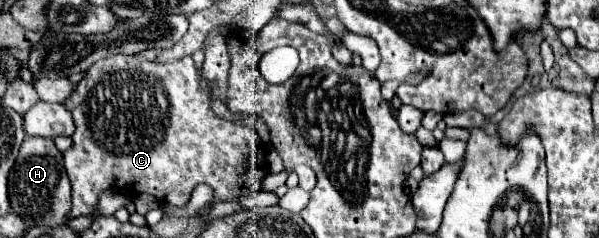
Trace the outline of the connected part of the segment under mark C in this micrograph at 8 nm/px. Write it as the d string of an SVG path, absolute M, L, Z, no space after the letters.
M113 55L95 63L85 73L73 95L65 101L65 107L71 111L75 121L75 145L63 153L65 169L73 189L69 217L93 213L99 193L105 189L117 189L129 197L145 191L159 201L185 207L191 199L193 187L197 183L207 183L213 187L213 201L207 203L197 215L207 215L209 207L215 203L251 197L261 191L261 165L255 161L259 151L259 137L251 129L225 121L211 111L209 95L199 87L199 73L191 57L161 65L145 61L139 55Z

